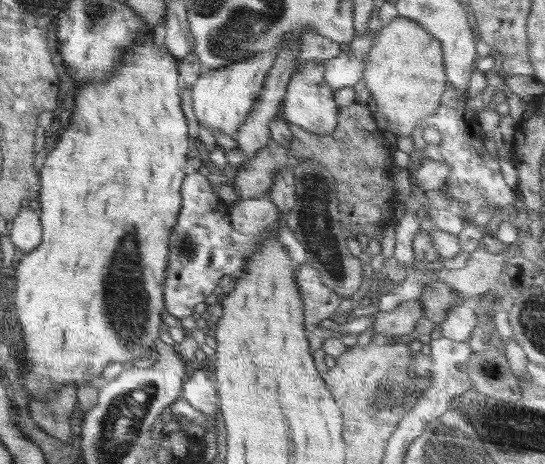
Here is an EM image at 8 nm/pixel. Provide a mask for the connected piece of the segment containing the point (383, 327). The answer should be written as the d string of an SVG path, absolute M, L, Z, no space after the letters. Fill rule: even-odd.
M415 299L400 302L397 308L391 312L383 312L377 316L377 320L371 323L371 330L375 334L387 334L395 336L396 339L403 339L404 335L412 335L416 323L425 316L425 309Z

